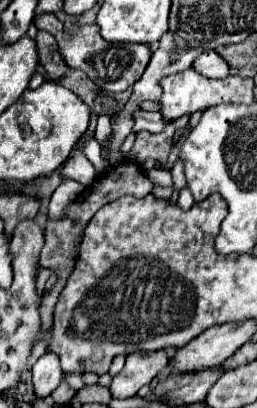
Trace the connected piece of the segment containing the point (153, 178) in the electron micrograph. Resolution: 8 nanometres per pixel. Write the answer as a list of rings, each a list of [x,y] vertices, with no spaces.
[[[153,168],[150,170],[145,170],[145,175],[153,184],[159,184],[161,186],[174,189],[170,171]]]

